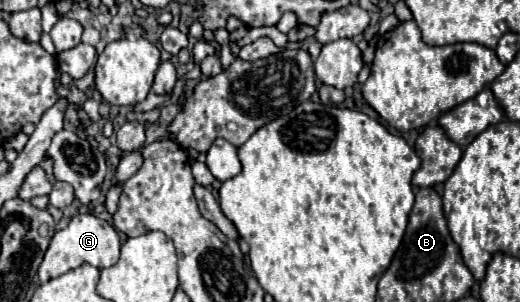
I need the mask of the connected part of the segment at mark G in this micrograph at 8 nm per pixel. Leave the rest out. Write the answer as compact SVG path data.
M76 214L66 228L58 230L52 236L50 246L44 254L44 260L38 268L38 278L40 278L40 282L48 282L52 278L58 278L58 276L66 274L68 270L78 268L84 262L102 270L102 268L114 266L118 262L118 256L120 256L118 230L112 224L108 224L106 220L100 220L94 214Z

